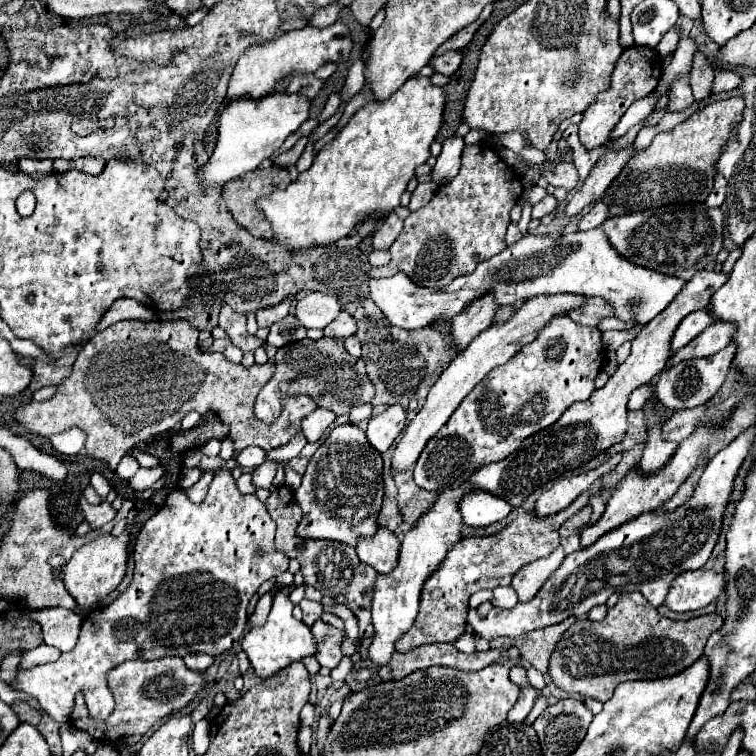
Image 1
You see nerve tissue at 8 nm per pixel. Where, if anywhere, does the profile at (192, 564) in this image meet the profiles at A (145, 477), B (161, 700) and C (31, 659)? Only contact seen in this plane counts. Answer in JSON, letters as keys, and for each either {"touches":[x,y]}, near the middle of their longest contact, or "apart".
{"A":"apart","B":{"touches":[110,688]},"C":{"touches":[41,664]}}

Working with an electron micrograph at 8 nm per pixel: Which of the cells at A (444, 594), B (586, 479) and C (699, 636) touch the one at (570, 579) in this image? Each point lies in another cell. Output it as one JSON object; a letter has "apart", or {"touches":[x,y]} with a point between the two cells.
{"A":{"touches":[467,616]},"B":"apart","C":{"touches":[642,594]}}

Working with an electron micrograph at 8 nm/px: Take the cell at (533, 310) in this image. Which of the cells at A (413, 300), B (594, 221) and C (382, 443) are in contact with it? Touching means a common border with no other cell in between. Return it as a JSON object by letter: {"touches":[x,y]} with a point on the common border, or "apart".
{"A":{"touches":[558,293]},"B":"apart","C":{"touches":[400,433]}}

